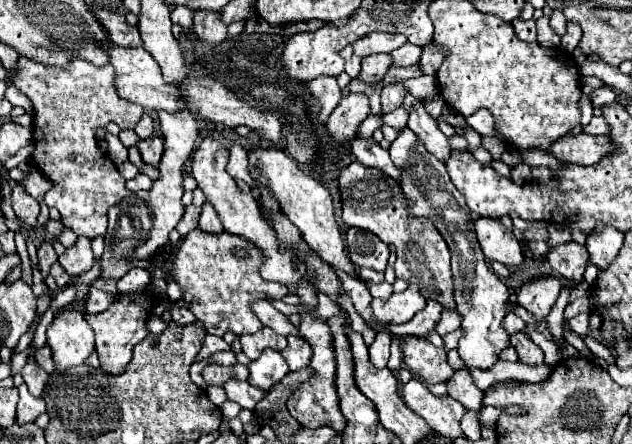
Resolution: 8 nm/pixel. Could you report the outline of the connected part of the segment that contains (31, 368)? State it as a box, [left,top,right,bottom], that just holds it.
[21,357,49,397]

